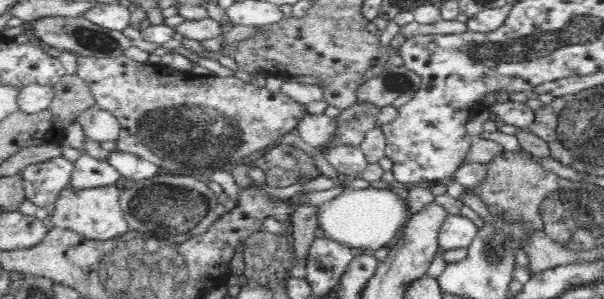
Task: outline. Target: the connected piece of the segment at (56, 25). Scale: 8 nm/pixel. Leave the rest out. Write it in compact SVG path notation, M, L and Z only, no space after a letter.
M62 16L44 17L32 24L24 23L30 32L30 36L41 44L54 47L62 52L71 52L74 55L88 57L120 57L126 49L134 47L134 41L126 37L122 32L111 31L92 24L86 17L66 18Z

